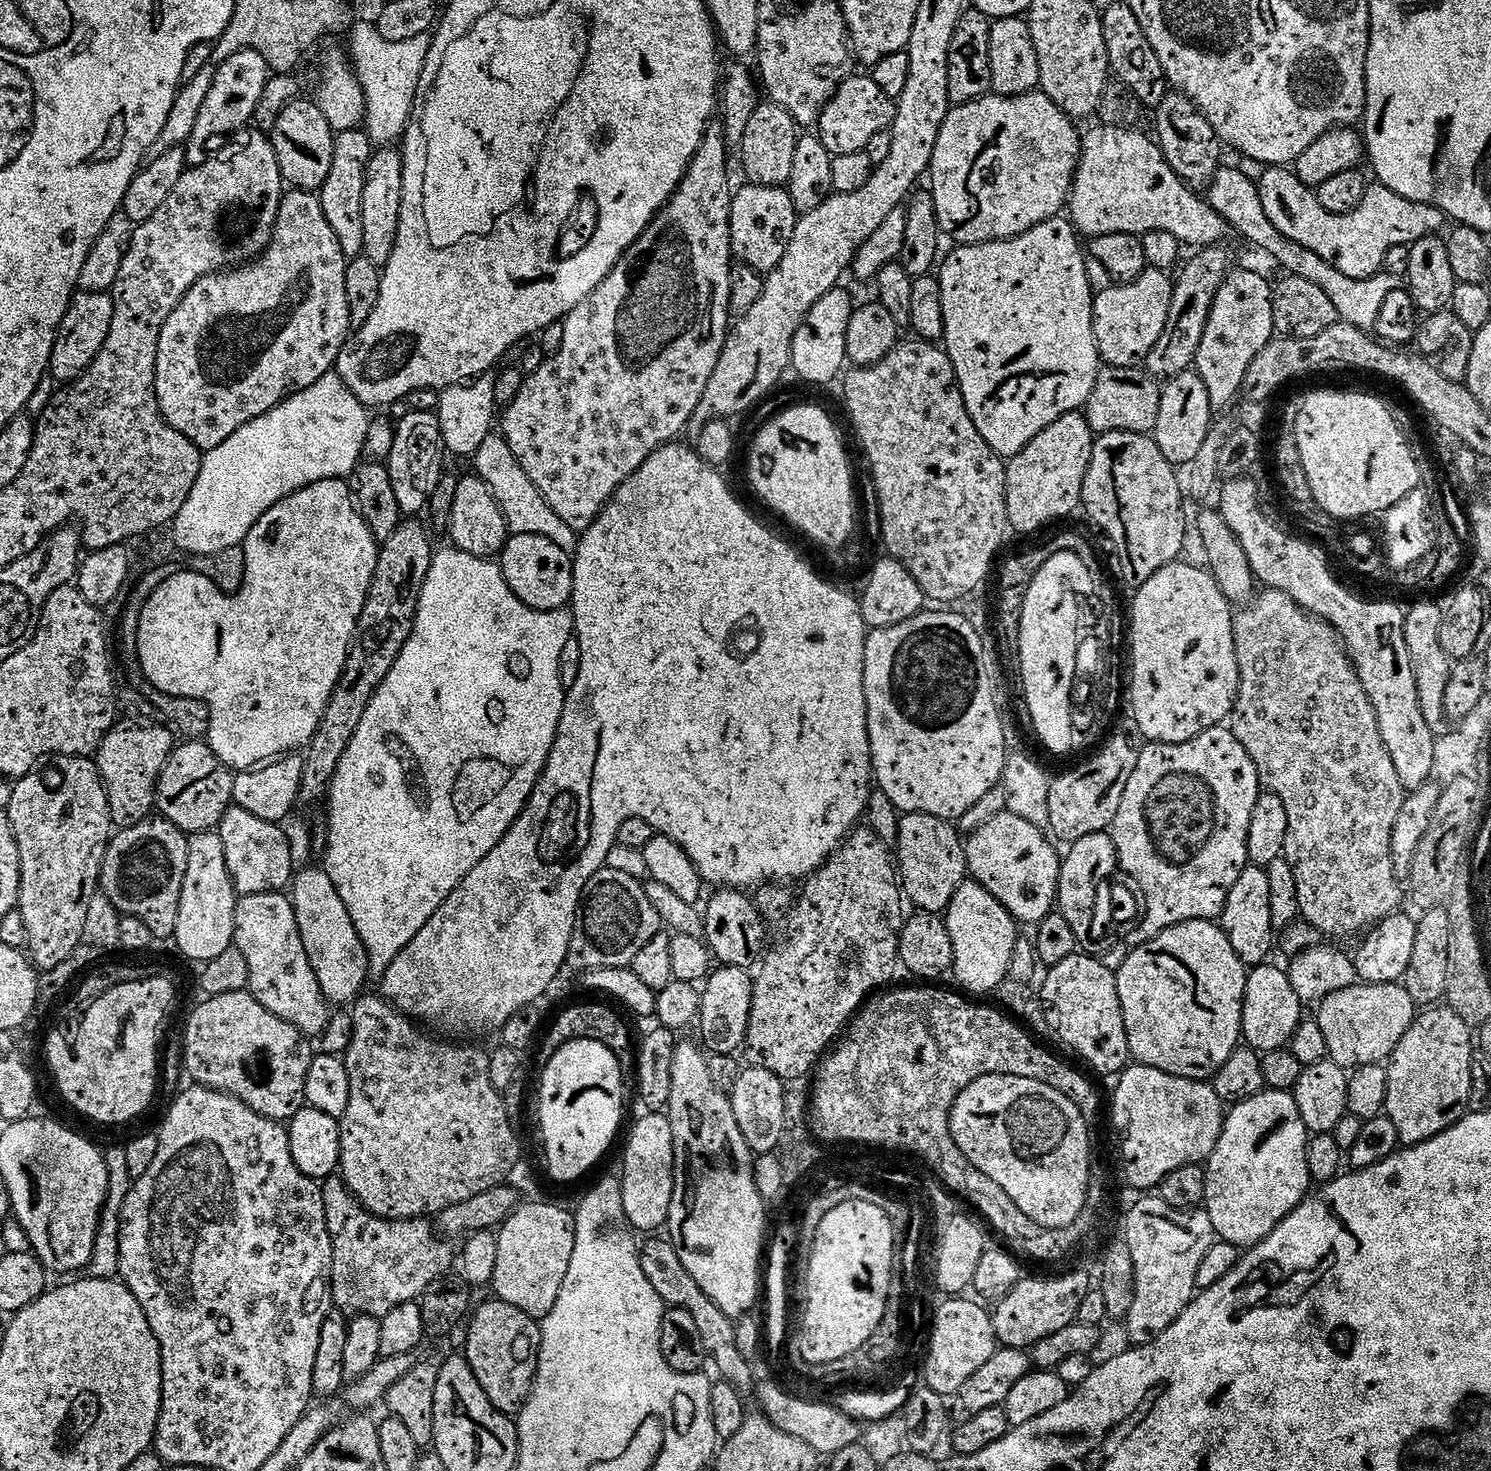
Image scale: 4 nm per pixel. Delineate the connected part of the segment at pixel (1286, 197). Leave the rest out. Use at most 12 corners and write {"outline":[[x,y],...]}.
{"outline":[[1281,169],[1262,210],[1290,242],[1371,281],[1394,246],[1439,233],[1442,210],[1379,182],[1334,214]]}

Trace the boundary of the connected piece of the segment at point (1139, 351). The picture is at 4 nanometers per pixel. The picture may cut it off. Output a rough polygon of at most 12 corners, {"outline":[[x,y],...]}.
{"outline":[[1149,266],[1097,291],[1096,345],[1116,368],[1147,361],[1166,330],[1174,280]]}

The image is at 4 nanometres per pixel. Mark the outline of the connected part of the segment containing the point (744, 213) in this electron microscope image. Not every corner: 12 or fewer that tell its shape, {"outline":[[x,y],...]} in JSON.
{"outline":[[745,183],[730,206],[735,259],[767,274],[798,213],[783,187]]}

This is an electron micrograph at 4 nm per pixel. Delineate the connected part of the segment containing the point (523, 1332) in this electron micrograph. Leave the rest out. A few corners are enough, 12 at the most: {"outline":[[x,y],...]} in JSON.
{"outline":[[489,1298],[462,1355],[490,1402],[519,1413],[536,1372],[533,1317]]}

